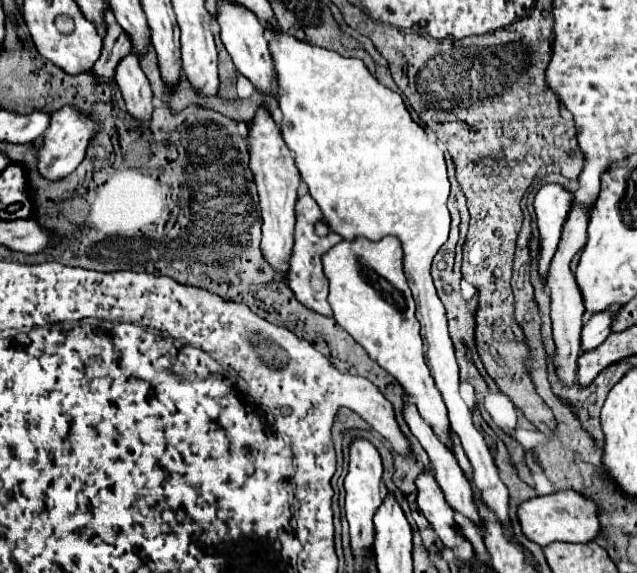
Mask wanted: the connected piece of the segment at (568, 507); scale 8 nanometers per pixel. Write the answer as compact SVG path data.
M560 490L548 496L536 496L526 500L518 508L518 520L522 524L522 532L536 544L548 546L552 542L578 542L586 544L592 542L600 532L600 518L598 518L598 504L574 490Z

